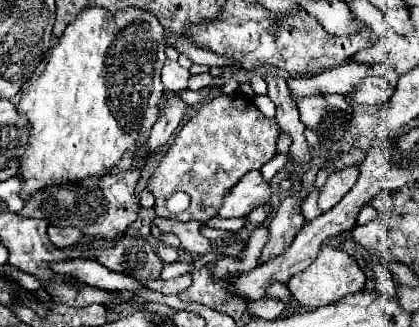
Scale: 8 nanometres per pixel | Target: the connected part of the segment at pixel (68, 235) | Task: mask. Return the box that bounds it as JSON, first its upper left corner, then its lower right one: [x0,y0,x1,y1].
[49,226,81,248]

